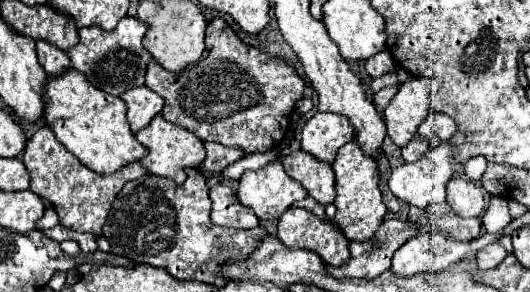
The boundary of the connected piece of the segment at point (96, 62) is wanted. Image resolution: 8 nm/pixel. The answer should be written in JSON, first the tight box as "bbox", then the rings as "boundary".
{"bbox":[66,16,152,96],"boundary":[[[124,16],[118,22],[118,26],[110,32],[102,30],[100,26],[80,28],[78,30],[80,42],[74,48],[70,48],[66,54],[72,62],[72,68],[84,72],[96,88],[100,88],[108,94],[114,94],[114,96],[122,96],[122,92],[144,84],[146,66],[152,60],[150,52],[142,46],[142,38],[144,38],[146,30],[148,30],[148,26],[134,16]]]}

